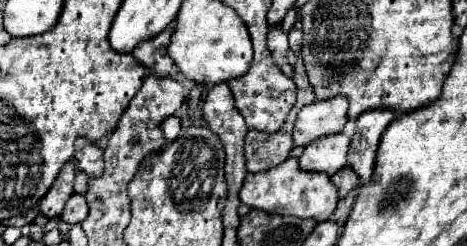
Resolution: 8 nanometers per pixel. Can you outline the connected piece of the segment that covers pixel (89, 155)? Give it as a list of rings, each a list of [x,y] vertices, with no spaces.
[[[77,138],[75,142],[75,160],[77,166],[89,176],[89,178],[97,178],[101,176],[105,162],[103,162],[103,150],[91,142],[87,142],[85,138]]]

